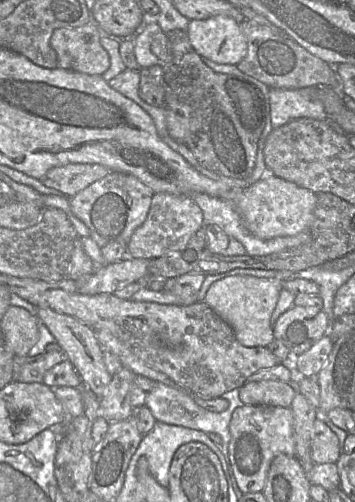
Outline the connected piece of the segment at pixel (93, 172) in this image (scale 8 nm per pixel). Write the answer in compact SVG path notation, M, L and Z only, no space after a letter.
M68 164L50 169L41 182L71 198L111 172L99 164Z

